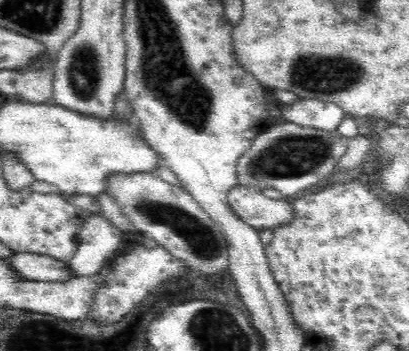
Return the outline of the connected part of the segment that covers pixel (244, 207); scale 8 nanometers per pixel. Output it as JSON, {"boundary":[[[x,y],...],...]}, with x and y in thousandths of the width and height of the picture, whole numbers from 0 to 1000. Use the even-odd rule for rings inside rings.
{"boundary":[[[575,530],[560,547],[557,575],[565,598],[631,661],[672,655],[716,627],[709,567],[663,570],[619,533]]]}

